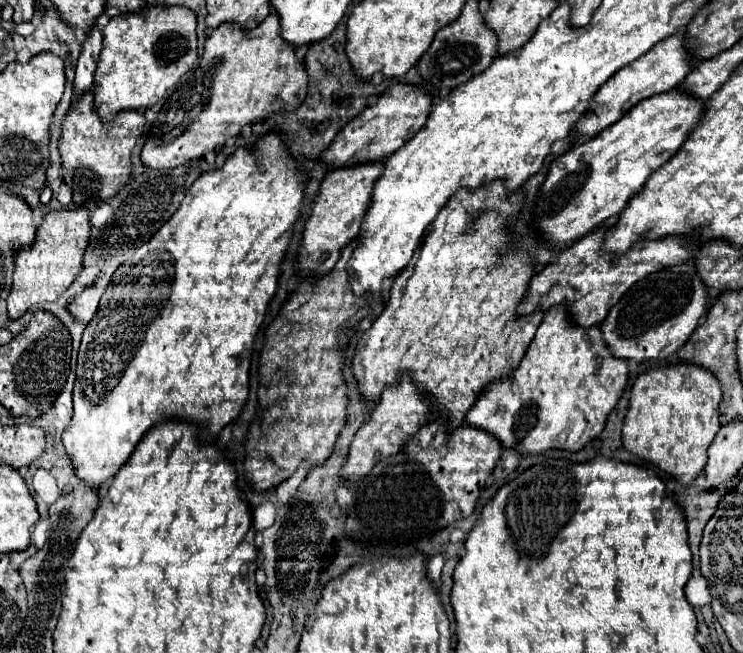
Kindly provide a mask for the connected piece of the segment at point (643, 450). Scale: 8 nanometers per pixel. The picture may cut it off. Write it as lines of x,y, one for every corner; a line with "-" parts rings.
669,363
637,375
631,387
629,411
623,425
623,445
637,457
655,463
681,483
693,481
707,463
707,449
715,439
719,423
721,385
705,367
695,363

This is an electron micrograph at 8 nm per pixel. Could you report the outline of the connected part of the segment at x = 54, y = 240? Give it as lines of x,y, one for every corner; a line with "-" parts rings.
87,209
51,211
43,217
35,243
15,255
13,285
7,299
7,315
11,321
23,317
35,303
49,303
65,293
65,289
83,271
83,257
89,247
89,237
91,227

